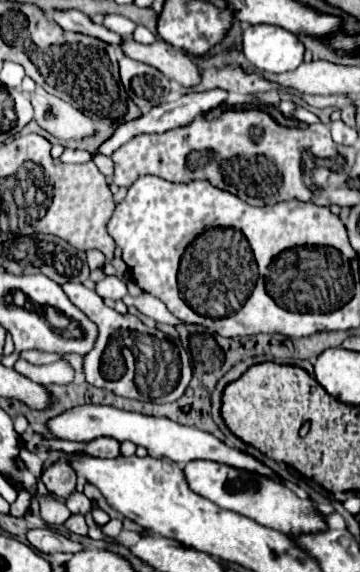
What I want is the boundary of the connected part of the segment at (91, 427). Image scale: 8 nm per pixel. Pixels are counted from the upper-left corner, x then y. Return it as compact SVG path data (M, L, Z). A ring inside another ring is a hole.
M80 404L80 406L74 406L74 408L64 410L62 414L54 416L54 418L50 418L46 422L46 428L54 438L60 438L60 440L72 440L72 442L86 444L94 438L110 436L118 442L130 440L136 446L144 446L150 456L170 458L170 460L174 460L176 464L182 464L182 466L186 462L192 462L192 460L212 460L212 462L220 462L220 464L226 464L226 466L232 466L232 468L238 468L238 470L246 470L246 472L254 472L254 474L260 474L260 476L270 476L274 480L280 480L280 476L276 476L268 466L264 466L254 456L240 452L236 448L228 448L216 436L202 432L198 428L192 428L192 426L178 424L170 418L154 418L154 416L146 416L146 414L138 414L138 412L126 412L126 410L120 410L120 408L114 408L114 406L102 406L102 404Z

